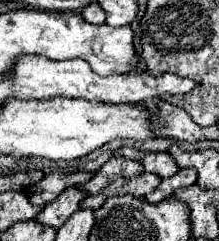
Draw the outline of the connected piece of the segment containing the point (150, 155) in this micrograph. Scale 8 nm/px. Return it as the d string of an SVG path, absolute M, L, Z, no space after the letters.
M144 151L144 153L140 153L138 161L144 165L144 169L148 173L154 173L154 175L158 175L162 179L170 177L170 175L174 175L178 171L176 161L166 151L162 151L162 153L158 153L158 151L156 153L154 151Z

